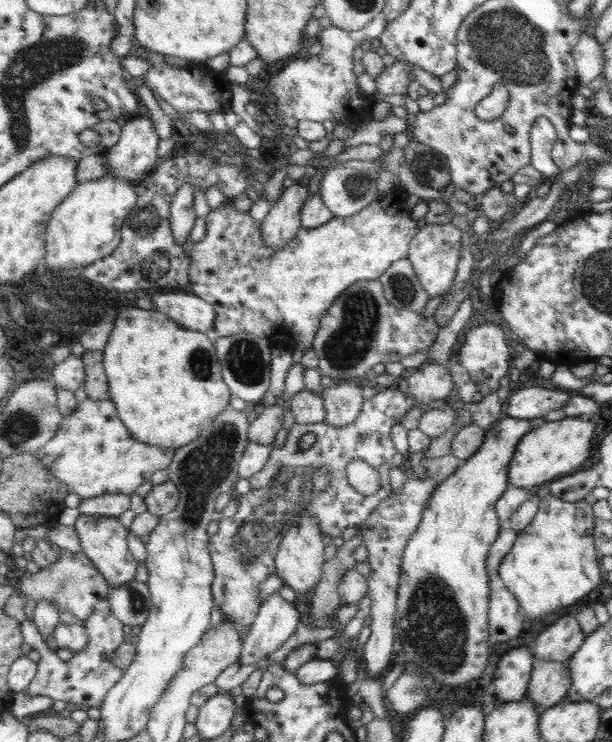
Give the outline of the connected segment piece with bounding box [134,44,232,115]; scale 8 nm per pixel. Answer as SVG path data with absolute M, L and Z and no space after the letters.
M137 44L135 56L148 61L151 67L144 75L145 84L153 93L158 94L165 102L179 114L188 112L230 112L232 104L232 83L224 71L215 71L205 63L191 64L186 67L167 64L163 54L148 50L147 47Z

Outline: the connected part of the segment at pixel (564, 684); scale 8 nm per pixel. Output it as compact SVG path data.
M533 660L533 668L530 672L529 692L525 696L534 702L539 711L545 710L547 707L557 705L566 696L567 689L570 685L570 672L565 663Z

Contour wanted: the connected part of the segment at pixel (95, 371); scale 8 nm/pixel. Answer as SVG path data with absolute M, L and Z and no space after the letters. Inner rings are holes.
M86 350L82 355L85 362L86 382L84 389L88 399L110 400L110 382L106 376L105 354L99 350Z

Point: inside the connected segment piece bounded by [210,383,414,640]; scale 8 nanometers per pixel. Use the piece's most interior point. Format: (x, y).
(307, 476)

